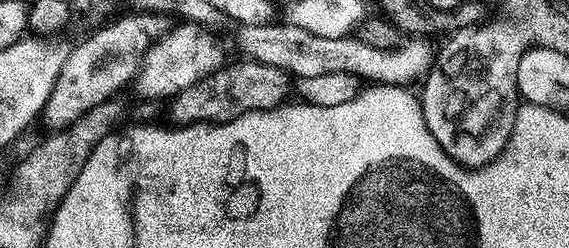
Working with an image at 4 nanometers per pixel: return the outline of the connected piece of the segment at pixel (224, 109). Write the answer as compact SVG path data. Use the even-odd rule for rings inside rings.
M243 60L234 66L225 65L192 87L178 92L171 99L173 123L191 125L193 122L229 122L252 110L273 110L275 106L285 105L288 98L290 78L285 71L268 66L264 62Z

